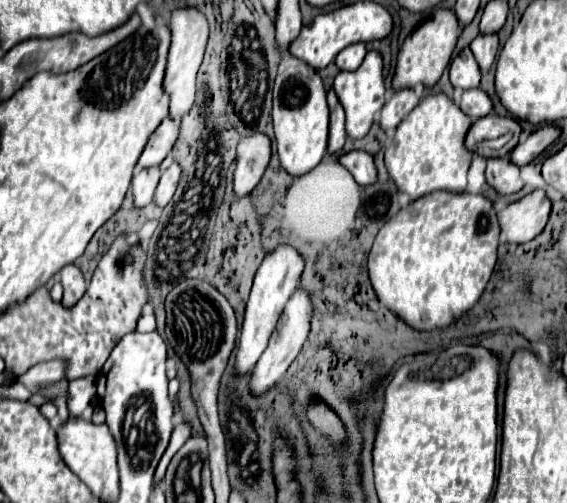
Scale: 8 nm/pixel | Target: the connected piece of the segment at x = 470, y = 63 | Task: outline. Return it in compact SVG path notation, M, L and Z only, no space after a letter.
M464 48L452 62L450 62L450 82L454 88L468 90L478 86L480 72L478 64L470 52L470 48Z

